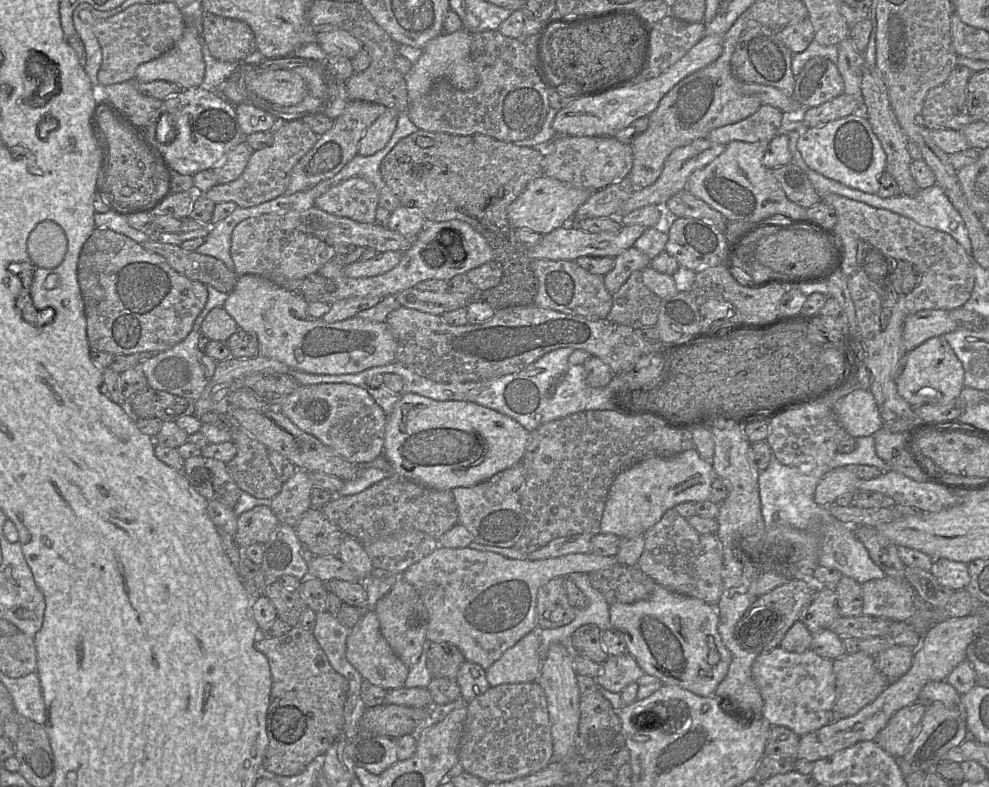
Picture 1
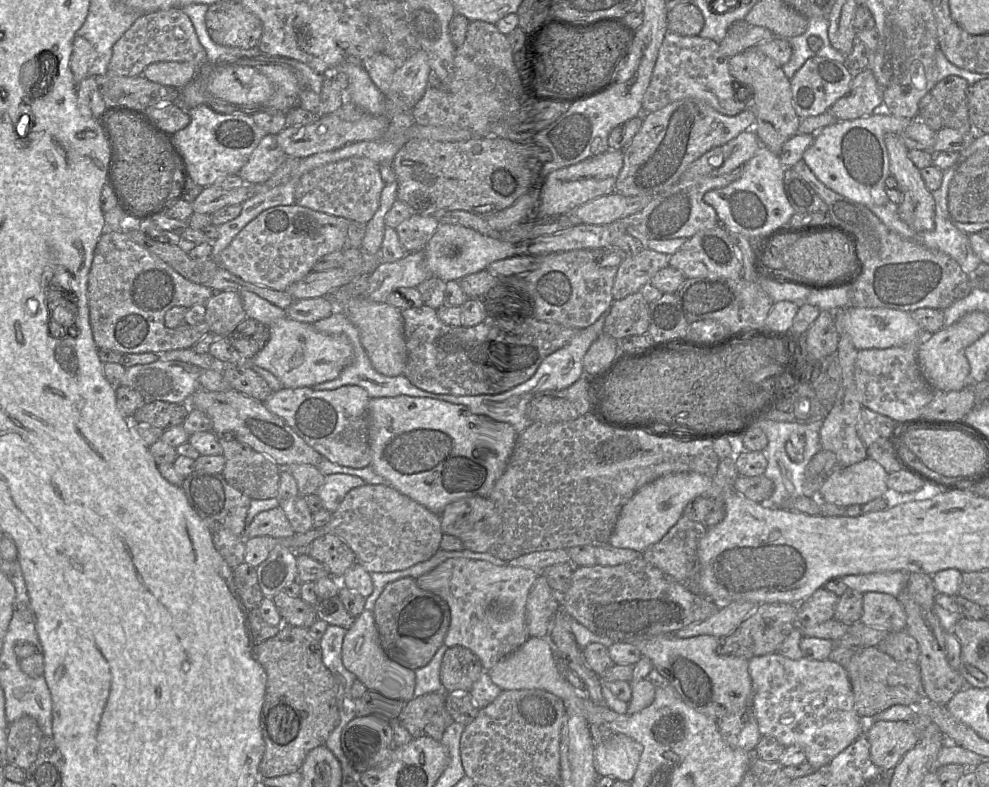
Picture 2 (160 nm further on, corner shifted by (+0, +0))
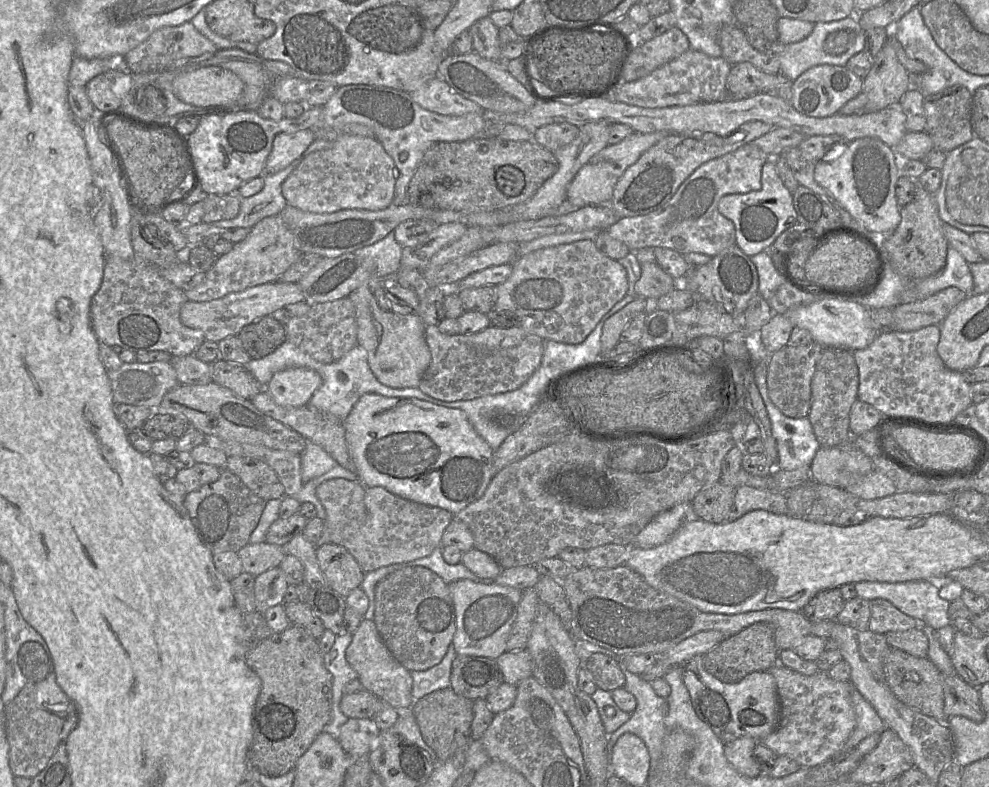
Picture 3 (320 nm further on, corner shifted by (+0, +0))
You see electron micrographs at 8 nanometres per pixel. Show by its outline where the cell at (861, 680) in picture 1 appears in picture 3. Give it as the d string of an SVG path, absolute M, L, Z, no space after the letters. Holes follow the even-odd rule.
M891 648L885 658L884 673L891 691L902 703L939 722L947 722L948 717L944 713L943 675L927 657L918 658Z

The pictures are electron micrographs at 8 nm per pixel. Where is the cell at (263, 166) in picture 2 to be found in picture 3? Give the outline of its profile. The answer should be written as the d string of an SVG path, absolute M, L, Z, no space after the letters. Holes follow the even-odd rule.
M314 129L277 134L265 163L264 174L274 174L286 168L293 160L301 156L315 139Z

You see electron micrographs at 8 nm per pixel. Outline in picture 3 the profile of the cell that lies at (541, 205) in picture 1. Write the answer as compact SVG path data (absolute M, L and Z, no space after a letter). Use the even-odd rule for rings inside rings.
M634 132L617 144L607 145L604 149L594 155L586 164L584 164L574 176L568 186L566 200L576 208L589 205L609 205L614 187L626 169L636 163L645 151L671 133L673 132Z

